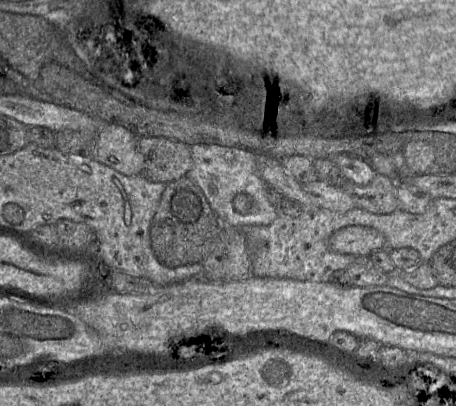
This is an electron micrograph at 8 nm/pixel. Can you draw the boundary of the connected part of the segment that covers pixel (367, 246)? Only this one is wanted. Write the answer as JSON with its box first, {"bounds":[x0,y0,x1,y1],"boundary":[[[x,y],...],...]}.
{"bounds":[329,226,386,256],"boundary":[[[347,226],[332,234],[329,247],[336,253],[369,256],[372,252],[386,248],[382,233],[366,226]]]}

